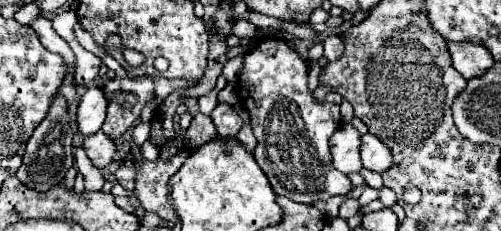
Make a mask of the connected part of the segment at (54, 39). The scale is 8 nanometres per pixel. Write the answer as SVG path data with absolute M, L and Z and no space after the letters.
M39 16L37 20L29 22L29 26L33 30L37 30L37 36L41 38L41 44L55 52L55 54L61 54L65 66L67 66L67 76L73 78L73 66L75 66L75 58L73 58L73 50L69 48L69 44L51 28L51 20L47 20L45 16Z

